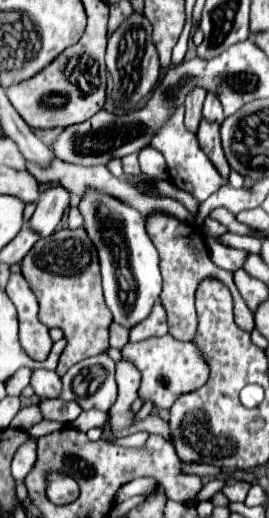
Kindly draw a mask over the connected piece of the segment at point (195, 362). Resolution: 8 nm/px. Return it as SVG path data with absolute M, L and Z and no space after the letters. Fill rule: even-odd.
M161 336L161 338L149 338L145 342L129 342L125 346L125 356L141 370L141 386L139 386L139 398L145 402L153 402L157 410L169 410L173 402L191 390L199 390L207 378L209 378L209 364L205 358L201 358L201 350L193 346L191 342L179 342L173 336Z

